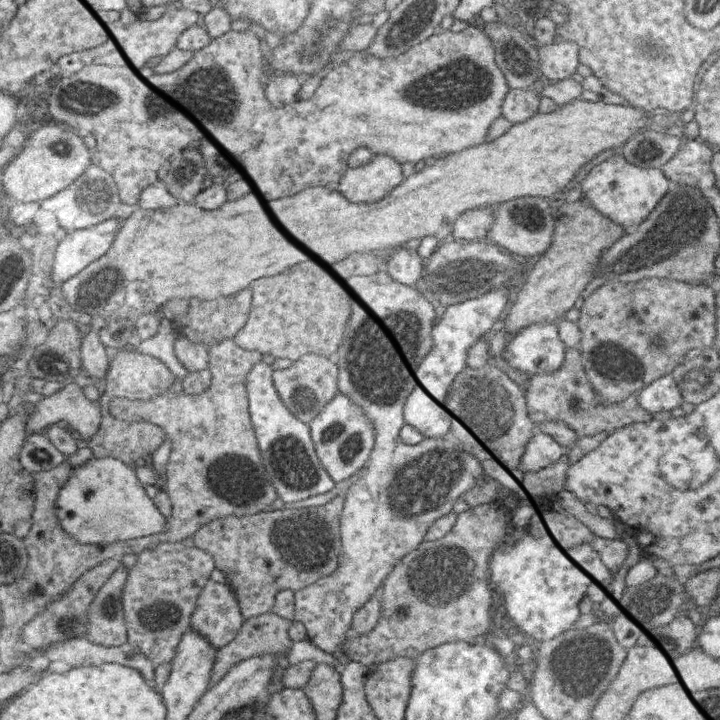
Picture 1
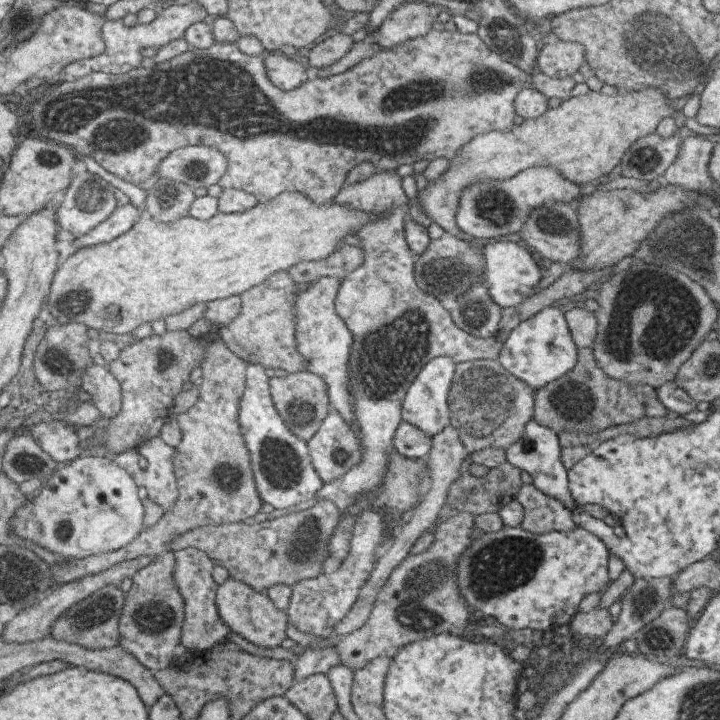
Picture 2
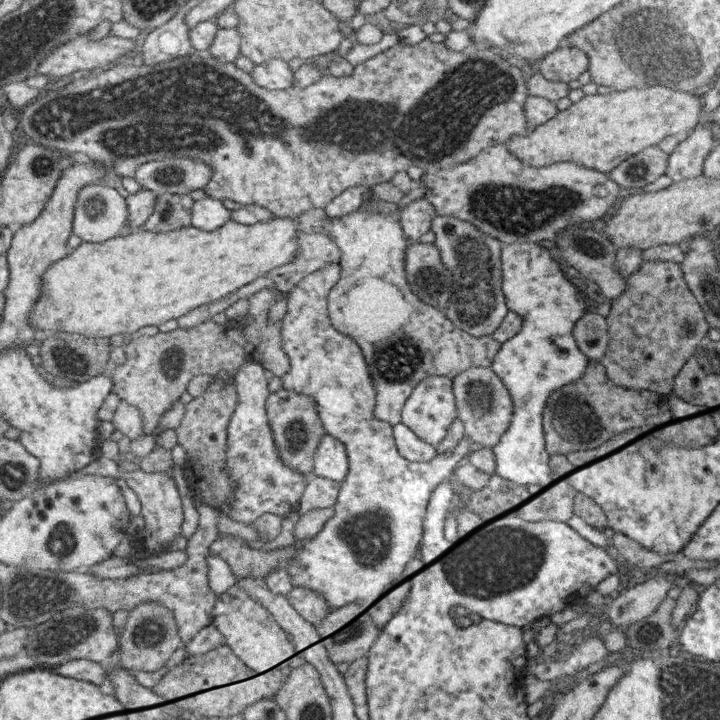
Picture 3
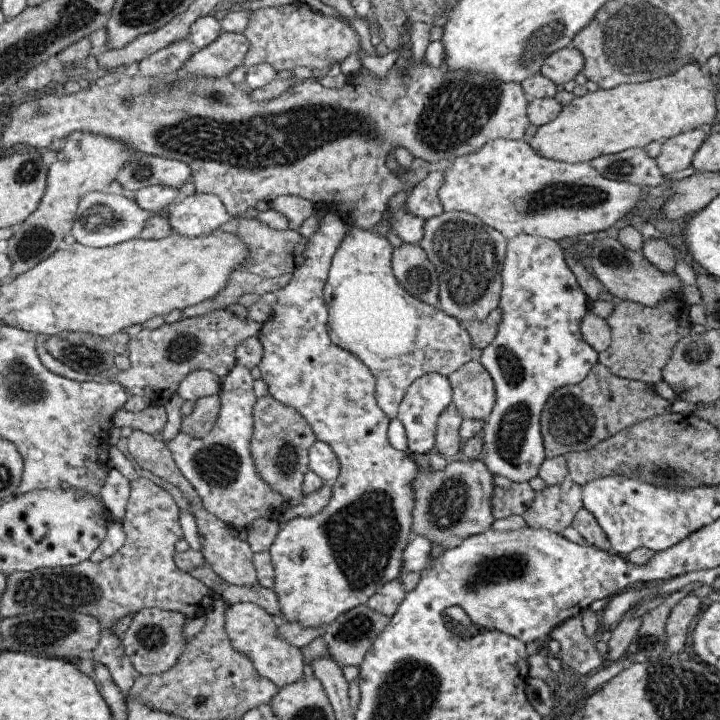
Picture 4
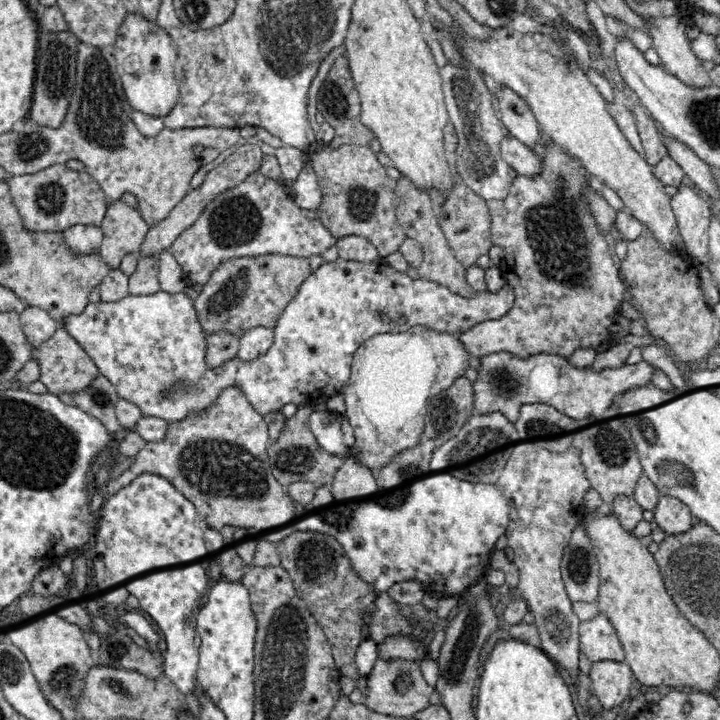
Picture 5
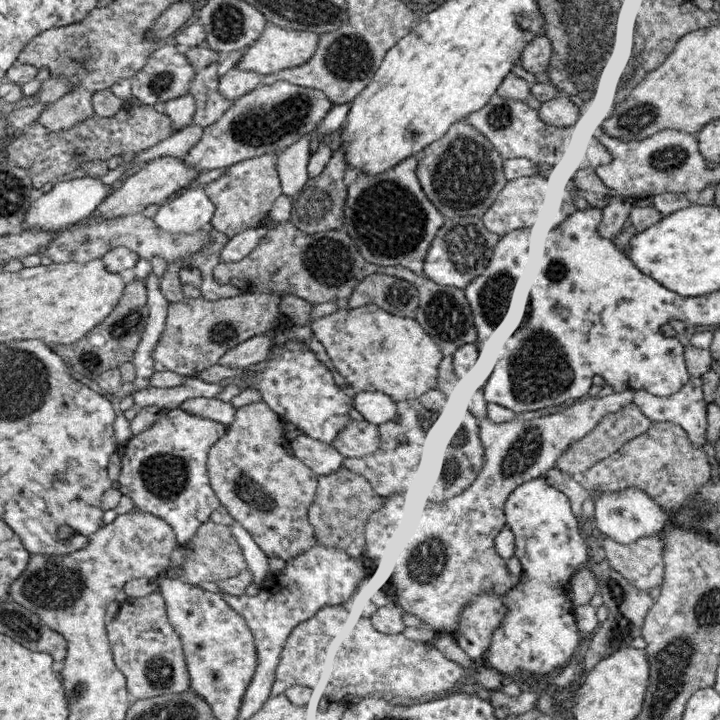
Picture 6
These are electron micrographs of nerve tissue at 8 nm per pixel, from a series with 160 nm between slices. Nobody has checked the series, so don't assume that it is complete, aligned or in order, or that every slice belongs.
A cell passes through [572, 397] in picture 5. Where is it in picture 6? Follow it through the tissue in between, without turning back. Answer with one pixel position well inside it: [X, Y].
[389, 218]

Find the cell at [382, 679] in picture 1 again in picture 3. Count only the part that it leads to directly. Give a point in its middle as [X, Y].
[355, 678]

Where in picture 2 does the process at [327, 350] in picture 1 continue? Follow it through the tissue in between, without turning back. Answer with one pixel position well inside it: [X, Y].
[263, 333]

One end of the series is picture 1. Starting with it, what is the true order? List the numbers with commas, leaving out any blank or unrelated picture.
1, 2, 3, 4, 5, 6

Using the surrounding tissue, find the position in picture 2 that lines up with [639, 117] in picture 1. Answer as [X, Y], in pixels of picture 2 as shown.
[642, 115]

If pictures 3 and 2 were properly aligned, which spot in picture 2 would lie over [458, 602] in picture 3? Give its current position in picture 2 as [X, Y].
[462, 610]

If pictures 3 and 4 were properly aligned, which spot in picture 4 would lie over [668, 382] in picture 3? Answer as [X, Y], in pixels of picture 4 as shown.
[664, 374]

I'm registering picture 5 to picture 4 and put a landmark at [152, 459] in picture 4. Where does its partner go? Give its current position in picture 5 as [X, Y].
[239, 169]

